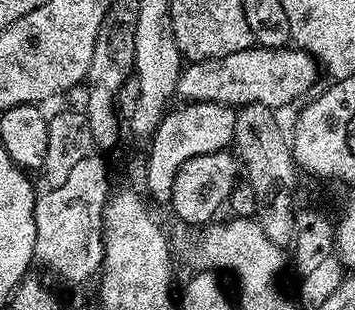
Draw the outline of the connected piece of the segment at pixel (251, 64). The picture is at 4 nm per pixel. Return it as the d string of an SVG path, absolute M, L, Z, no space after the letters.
M254 45L245 51L237 51L236 54L225 55L218 59L184 64L179 82L175 85L175 92L178 100L183 103L212 101L232 107L253 104L282 111L286 105L293 104L298 97L306 98L312 92L310 89L314 87L319 73L321 74L321 69L318 61L304 49L290 46L275 49Z

